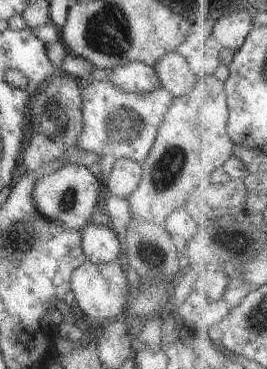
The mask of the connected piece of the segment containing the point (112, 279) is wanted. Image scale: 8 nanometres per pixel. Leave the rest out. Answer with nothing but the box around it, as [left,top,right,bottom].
[68,257,131,325]

